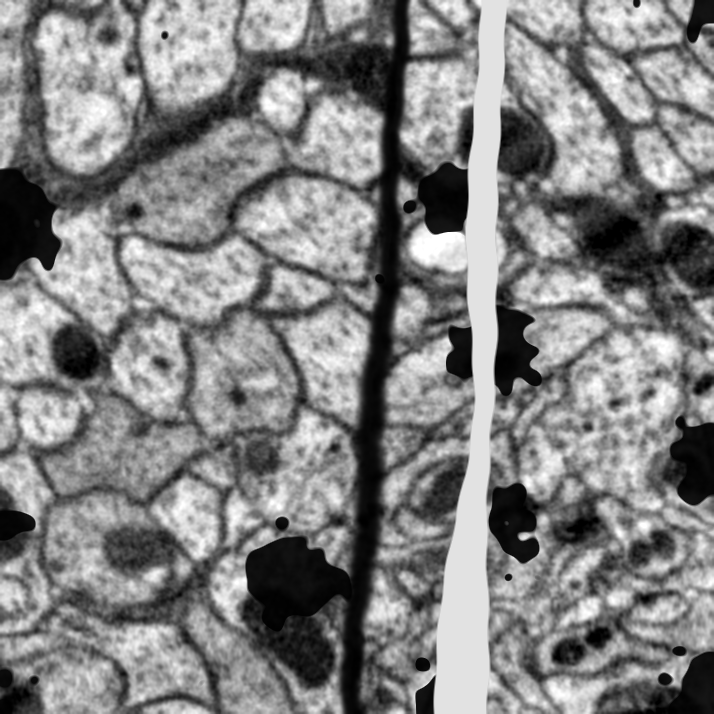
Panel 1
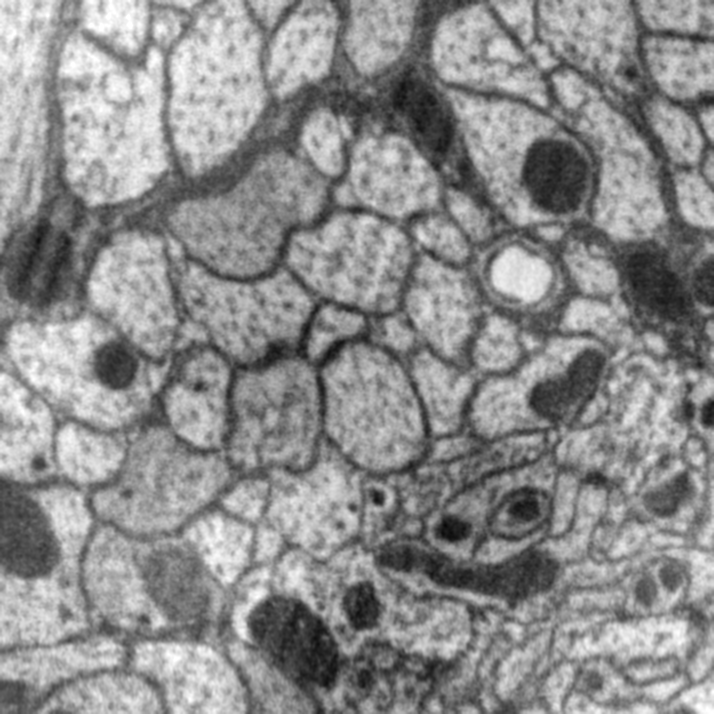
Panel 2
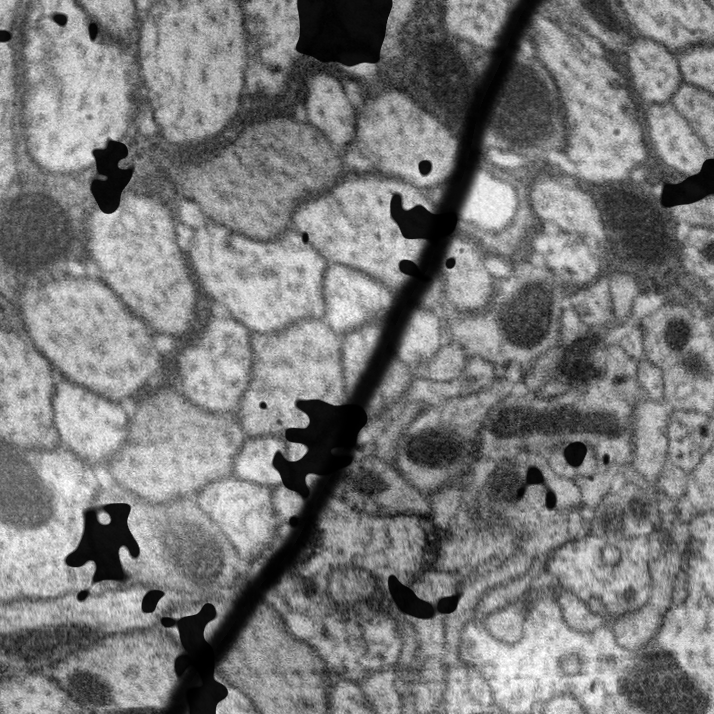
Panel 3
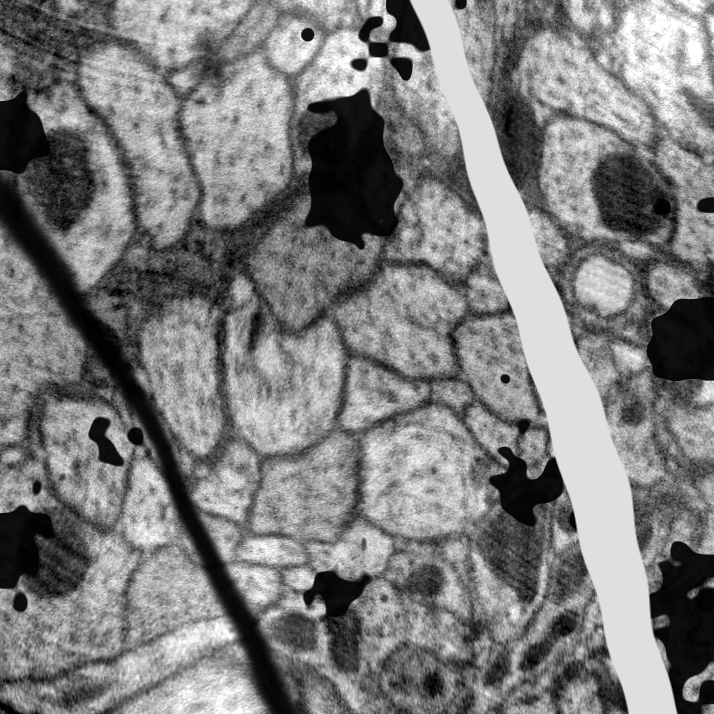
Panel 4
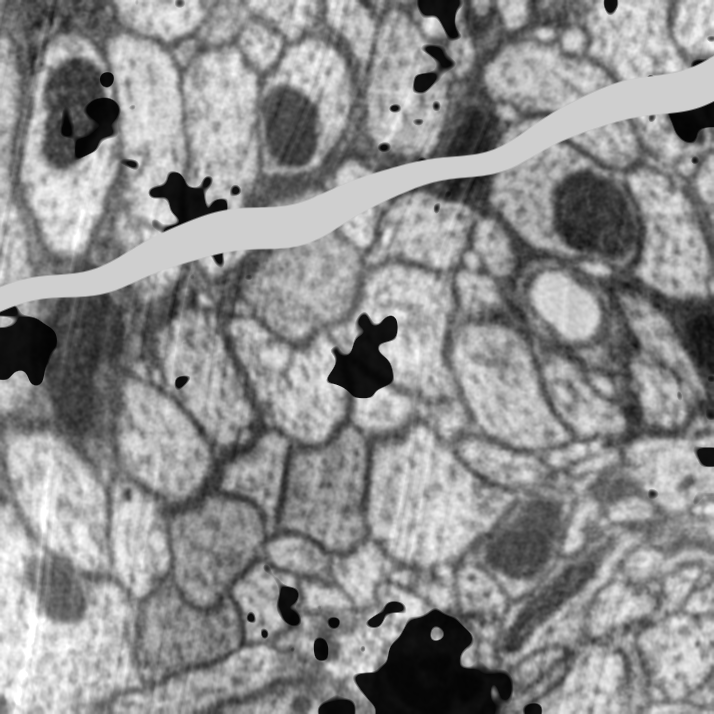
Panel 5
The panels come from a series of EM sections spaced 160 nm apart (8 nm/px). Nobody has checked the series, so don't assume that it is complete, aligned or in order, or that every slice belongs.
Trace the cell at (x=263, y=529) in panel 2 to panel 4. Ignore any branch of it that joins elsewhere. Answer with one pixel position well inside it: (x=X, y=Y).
(x=298, y=577)

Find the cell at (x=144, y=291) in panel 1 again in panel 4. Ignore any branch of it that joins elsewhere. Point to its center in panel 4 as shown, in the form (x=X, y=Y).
(x=286, y=403)

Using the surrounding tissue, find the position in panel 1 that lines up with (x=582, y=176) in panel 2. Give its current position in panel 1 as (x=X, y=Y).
(x=556, y=154)

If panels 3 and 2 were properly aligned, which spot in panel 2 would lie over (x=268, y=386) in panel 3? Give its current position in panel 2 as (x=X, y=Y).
(x=273, y=440)

